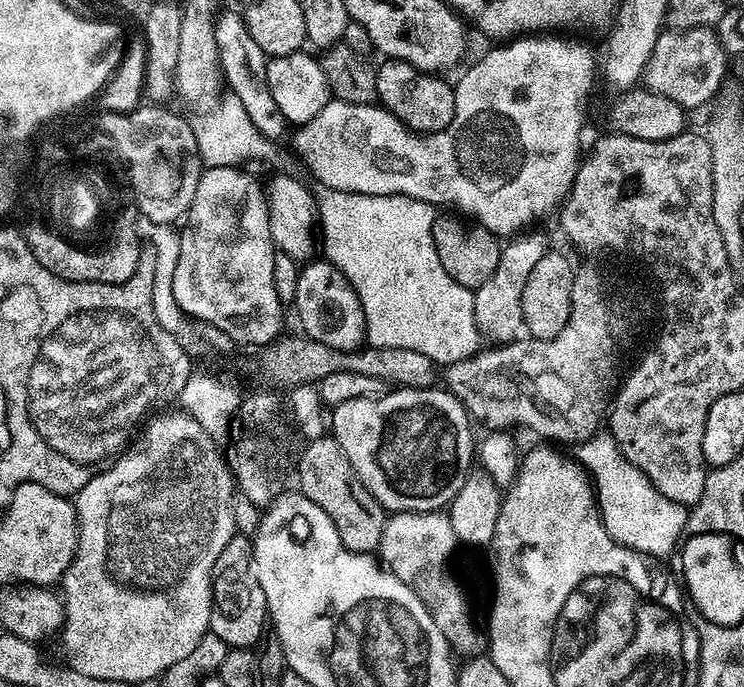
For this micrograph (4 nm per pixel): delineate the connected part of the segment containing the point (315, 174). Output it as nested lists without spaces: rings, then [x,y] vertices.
[[[532,36],[529,38],[516,38],[511,42],[501,43],[499,46],[492,46],[496,48],[492,48],[488,53],[485,54],[484,57],[481,58],[477,64],[472,64],[468,69],[464,72],[464,77],[461,78],[460,84],[458,83],[458,91],[456,94],[456,105],[454,106],[454,118],[450,122],[450,126],[446,126],[443,132],[429,132],[424,135],[417,134],[415,132],[411,132],[406,125],[403,124],[398,118],[394,118],[394,114],[390,114],[386,111],[386,109],[377,106],[375,103],[371,104],[348,104],[344,100],[338,100],[335,98],[329,99],[328,104],[326,106],[322,106],[322,110],[318,110],[318,114],[314,114],[314,118],[310,118],[310,122],[306,122],[305,124],[299,125],[295,129],[296,137],[293,138],[292,142],[290,141],[291,147],[294,149],[294,152],[297,156],[299,156],[300,160],[309,167],[312,171],[312,179],[316,184],[324,184],[325,189],[334,191],[334,192],[357,192],[358,194],[370,194],[371,196],[409,196],[410,198],[414,198],[415,200],[421,200],[422,202],[426,202],[427,204],[433,206],[441,206],[440,204],[453,204],[455,211],[457,213],[463,214],[465,217],[471,218],[476,221],[477,224],[481,224],[482,226],[486,226],[486,230],[490,230],[497,238],[512,238],[517,234],[523,233],[523,228],[527,226],[527,224],[532,224],[535,222],[539,216],[544,216],[548,211],[551,210],[552,207],[555,209],[557,205],[561,203],[567,197],[568,191],[572,188],[572,183],[574,182],[574,178],[576,177],[576,169],[579,168],[580,162],[582,159],[582,151],[580,152],[580,127],[584,124],[584,99],[588,96],[588,91],[592,88],[592,79],[595,76],[598,76],[598,60],[595,60],[592,57],[592,52],[590,49],[586,48],[582,44],[567,44],[564,40],[548,40],[552,38],[539,38],[536,36]]]

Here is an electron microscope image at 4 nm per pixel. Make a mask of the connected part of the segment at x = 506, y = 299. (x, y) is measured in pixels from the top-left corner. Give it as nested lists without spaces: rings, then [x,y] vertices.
[[[540,236],[526,237],[509,239],[501,247],[498,270],[494,270],[490,282],[482,282],[482,286],[475,289],[474,292],[474,318],[476,319],[476,328],[480,331],[481,337],[485,341],[491,342],[496,346],[513,344],[515,340],[523,340],[528,336],[528,327],[522,318],[522,290],[526,287],[526,278],[530,278],[530,270],[534,270],[534,265],[537,264],[538,258],[544,256],[546,245],[544,245],[544,240]]]

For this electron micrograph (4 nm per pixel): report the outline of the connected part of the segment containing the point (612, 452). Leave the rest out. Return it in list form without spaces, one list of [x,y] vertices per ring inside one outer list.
[[[595,435],[581,443],[575,449],[574,456],[584,465],[594,481],[600,515],[612,540],[627,548],[633,548],[645,558],[671,557],[677,551],[680,535],[688,521],[689,509],[659,492],[650,477],[642,474],[638,466],[634,466],[620,453],[612,435]]]

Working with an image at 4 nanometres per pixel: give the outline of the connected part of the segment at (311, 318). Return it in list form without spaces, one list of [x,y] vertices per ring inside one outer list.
[[[327,260],[309,261],[300,271],[295,288],[293,307],[296,308],[301,331],[308,339],[321,342],[342,352],[357,351],[367,339],[365,310],[349,280]]]

